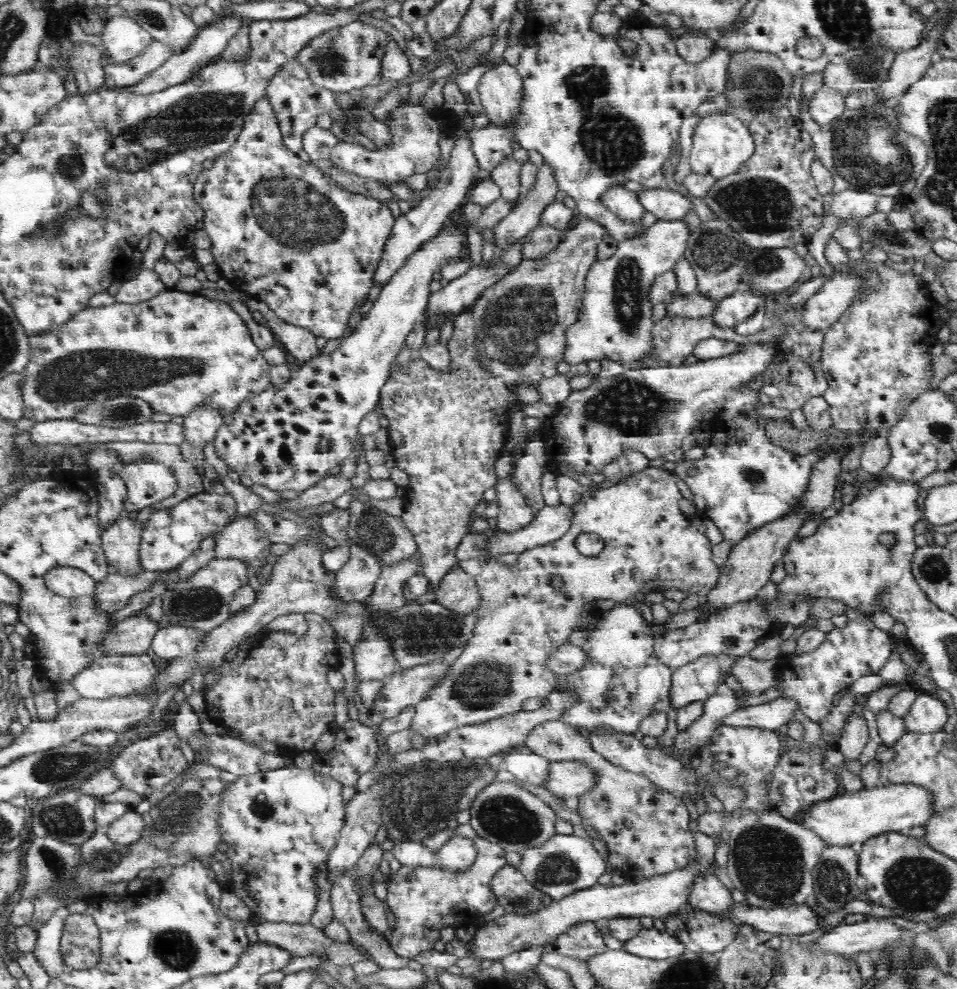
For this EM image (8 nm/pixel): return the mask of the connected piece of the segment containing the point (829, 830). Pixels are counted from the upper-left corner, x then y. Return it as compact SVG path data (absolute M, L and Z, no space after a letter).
M888 784L853 793L842 791L831 800L813 805L799 822L818 834L827 846L852 846L883 833L906 833L916 826L925 828L936 814L937 799L931 789L916 784Z

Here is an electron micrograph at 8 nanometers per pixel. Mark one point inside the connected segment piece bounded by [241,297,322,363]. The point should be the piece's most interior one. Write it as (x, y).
(300, 343)

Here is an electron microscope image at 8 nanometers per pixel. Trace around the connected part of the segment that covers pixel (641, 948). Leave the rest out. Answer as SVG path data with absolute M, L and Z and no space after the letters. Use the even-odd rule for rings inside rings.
M655 927L642 929L634 938L624 942L622 948L630 954L661 962L686 952L686 945L678 937Z

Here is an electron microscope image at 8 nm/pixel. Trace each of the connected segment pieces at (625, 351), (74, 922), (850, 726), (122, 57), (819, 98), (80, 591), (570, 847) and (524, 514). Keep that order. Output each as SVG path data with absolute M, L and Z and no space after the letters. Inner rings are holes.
M657 220L643 235L619 242L613 256L590 267L578 321L566 334L566 363L571 366L606 360L639 370L643 368L642 360L655 356L652 286L659 274L672 270L684 256L689 234L690 228L683 220Z
M72 914L64 926L60 951L66 965L73 969L89 969L101 956L101 931L89 915Z
M852 714L842 728L840 738L835 742L840 754L844 756L844 764L860 760L860 754L869 741L866 720L858 714Z
M116 15L105 22L101 34L106 48L104 63L123 63L138 56L152 44L154 37L128 16Z
M824 87L814 93L808 106L808 112L818 125L830 124L846 112L844 104L844 98Z
M68 566L50 569L43 580L45 587L55 592L55 597L65 599L94 593L96 583L92 574Z
M557 833L544 844L528 848L521 856L519 869L528 882L550 895L555 901L563 900L579 890L598 885L598 879L606 873L606 866L608 866L608 862L598 854L590 840Z
M512 475L497 480L496 496L499 508L496 522L498 530L514 532L526 526L534 518L522 493L516 488Z

